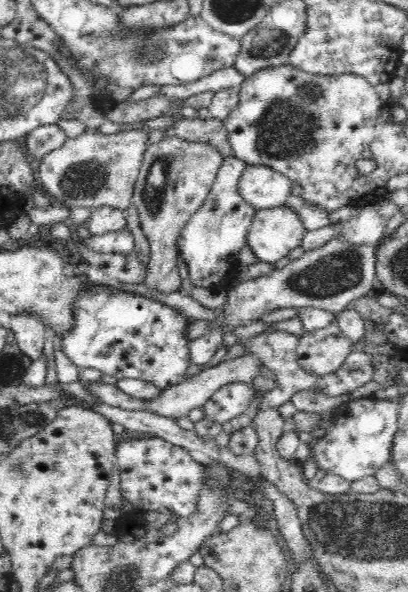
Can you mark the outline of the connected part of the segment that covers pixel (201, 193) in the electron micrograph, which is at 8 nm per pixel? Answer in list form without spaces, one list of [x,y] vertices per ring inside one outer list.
[[[170,135],[158,143],[152,143],[146,148],[131,198],[131,204],[137,208],[141,229],[149,240],[151,251],[150,261],[147,264],[147,275],[143,280],[146,287],[155,288],[158,293],[163,292],[164,294],[180,290],[182,278],[180,278],[176,265],[178,261],[177,240],[180,237],[181,228],[208,198],[218,170],[222,166],[222,158],[219,149],[206,143],[206,141],[188,142],[175,135]]]

